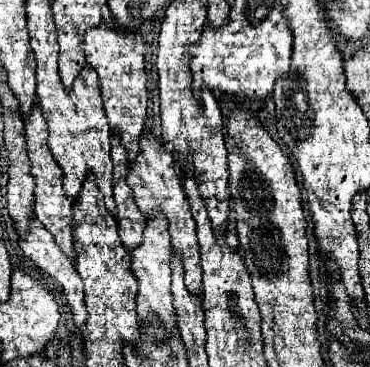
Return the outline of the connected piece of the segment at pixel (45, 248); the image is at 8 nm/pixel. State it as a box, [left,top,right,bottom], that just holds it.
[19,218,87,328]

